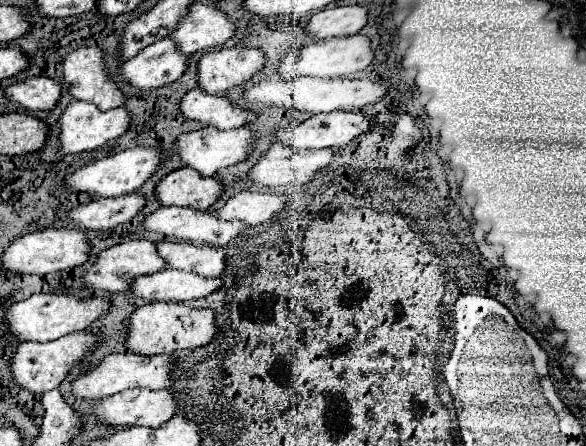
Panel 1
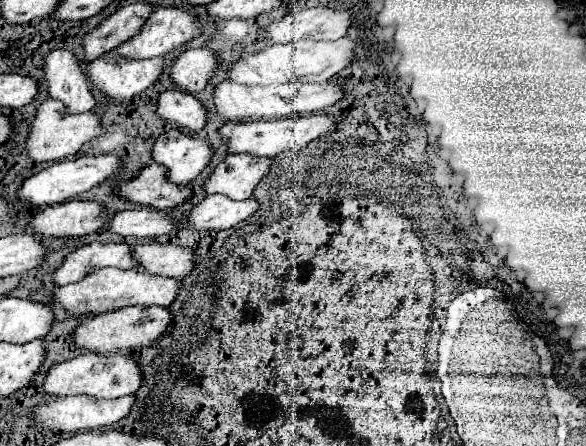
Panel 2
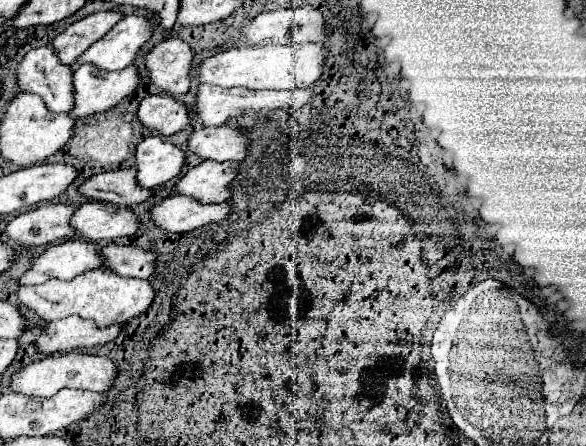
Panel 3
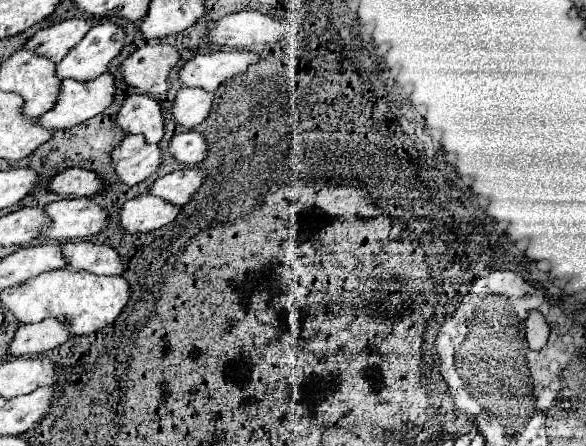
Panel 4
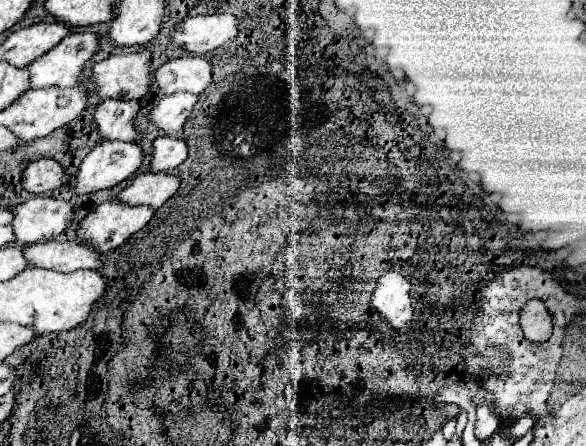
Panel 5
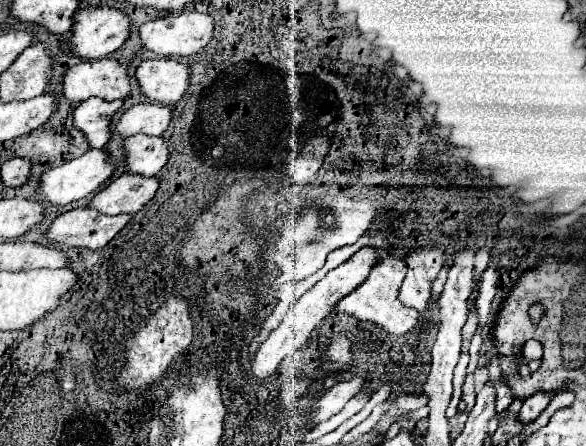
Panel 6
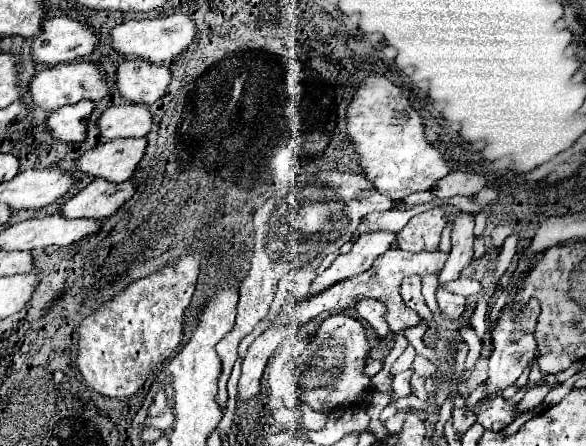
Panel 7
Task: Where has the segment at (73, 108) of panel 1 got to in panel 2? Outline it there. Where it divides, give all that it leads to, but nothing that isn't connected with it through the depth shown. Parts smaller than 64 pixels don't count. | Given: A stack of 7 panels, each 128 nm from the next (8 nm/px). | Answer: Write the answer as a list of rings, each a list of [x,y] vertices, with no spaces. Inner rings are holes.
[[[48,100],[44,102],[34,120],[32,120],[32,128],[30,128],[30,136],[28,136],[28,154],[34,160],[46,162],[46,160],[62,160],[66,156],[74,156],[88,140],[102,136],[102,122],[100,116],[96,112],[84,112],[84,114],[70,114],[66,112],[64,104],[60,104],[60,100]]]

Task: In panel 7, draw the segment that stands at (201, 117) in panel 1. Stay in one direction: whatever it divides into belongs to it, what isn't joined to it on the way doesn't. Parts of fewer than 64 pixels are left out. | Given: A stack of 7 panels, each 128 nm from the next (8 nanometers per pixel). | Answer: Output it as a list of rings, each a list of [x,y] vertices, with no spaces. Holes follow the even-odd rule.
[[[80,100],[78,104],[64,106],[48,116],[48,128],[52,136],[64,142],[84,142],[86,140],[86,118],[94,112],[98,102]]]

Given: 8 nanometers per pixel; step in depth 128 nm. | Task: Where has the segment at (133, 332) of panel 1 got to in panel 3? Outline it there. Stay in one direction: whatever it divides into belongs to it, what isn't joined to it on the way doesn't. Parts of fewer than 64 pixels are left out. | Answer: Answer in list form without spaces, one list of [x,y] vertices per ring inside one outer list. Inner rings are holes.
[[[68,316],[62,320],[48,322],[42,330],[42,336],[34,342],[34,348],[44,354],[58,354],[84,350],[92,346],[104,346],[116,340],[122,330],[124,324],[110,324],[102,330],[92,320]]]

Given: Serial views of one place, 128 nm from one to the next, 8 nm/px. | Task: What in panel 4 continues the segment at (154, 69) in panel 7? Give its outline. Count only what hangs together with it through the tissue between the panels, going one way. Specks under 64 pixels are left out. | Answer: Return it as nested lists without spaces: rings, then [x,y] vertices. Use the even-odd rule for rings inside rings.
[[[214,50],[198,54],[186,62],[178,78],[182,86],[198,86],[216,90],[220,84],[244,74],[252,64],[260,62],[260,54],[248,50]]]

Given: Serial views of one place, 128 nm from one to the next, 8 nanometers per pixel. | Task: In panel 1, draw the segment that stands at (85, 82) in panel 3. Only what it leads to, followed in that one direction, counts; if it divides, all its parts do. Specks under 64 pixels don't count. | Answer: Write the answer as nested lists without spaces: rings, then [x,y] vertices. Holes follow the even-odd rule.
[[[166,38],[144,48],[138,56],[122,64],[124,78],[142,90],[160,88],[178,80],[188,68],[190,54],[178,50],[176,42]]]

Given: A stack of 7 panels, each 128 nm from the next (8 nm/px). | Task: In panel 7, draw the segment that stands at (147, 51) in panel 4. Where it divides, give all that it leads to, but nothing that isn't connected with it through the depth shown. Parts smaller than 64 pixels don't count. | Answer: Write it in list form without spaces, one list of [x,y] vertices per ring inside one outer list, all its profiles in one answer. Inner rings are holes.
[[[76,62],[76,64],[58,64],[54,68],[42,70],[34,76],[34,80],[30,82],[30,94],[34,104],[38,104],[44,110],[56,110],[62,108],[66,104],[76,104],[82,98],[92,98],[92,100],[100,100],[104,96],[110,96],[112,88],[106,80],[106,72],[92,62]]]

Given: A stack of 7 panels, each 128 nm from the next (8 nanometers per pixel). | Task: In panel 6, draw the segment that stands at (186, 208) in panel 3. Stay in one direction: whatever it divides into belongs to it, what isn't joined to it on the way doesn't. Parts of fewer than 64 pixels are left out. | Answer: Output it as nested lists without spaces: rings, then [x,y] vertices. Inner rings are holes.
[[[86,206],[86,208],[76,208],[76,210],[70,210],[70,212],[64,212],[62,216],[58,216],[46,236],[64,246],[100,250],[130,220],[132,220],[132,214],[106,216],[106,214],[100,214],[94,208]]]

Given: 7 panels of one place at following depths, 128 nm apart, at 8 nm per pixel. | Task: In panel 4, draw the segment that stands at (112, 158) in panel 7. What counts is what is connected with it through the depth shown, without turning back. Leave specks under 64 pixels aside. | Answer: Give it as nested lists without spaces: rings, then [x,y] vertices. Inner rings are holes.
[[[186,130],[186,132],[176,132],[172,142],[170,142],[170,152],[174,158],[186,166],[200,164],[208,156],[208,142],[202,132],[196,130]]]

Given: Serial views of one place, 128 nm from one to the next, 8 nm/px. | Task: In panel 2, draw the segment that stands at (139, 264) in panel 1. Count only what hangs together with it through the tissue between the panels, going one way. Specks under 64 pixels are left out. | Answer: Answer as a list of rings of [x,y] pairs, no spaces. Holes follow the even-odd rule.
[[[92,242],[88,246],[82,246],[76,252],[72,252],[64,260],[64,264],[54,272],[54,280],[58,286],[66,286],[72,282],[80,282],[96,268],[106,268],[106,266],[114,266],[122,270],[138,268],[132,256],[132,246],[126,242],[124,244]]]

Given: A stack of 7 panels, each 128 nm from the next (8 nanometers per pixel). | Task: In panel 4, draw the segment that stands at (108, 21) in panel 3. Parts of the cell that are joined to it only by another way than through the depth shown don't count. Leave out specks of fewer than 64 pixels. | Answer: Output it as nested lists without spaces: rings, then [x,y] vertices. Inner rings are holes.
[[[64,20],[60,24],[54,24],[50,28],[44,28],[36,32],[36,36],[24,46],[26,50],[38,52],[40,56],[48,56],[52,62],[60,62],[94,26],[90,20]]]

